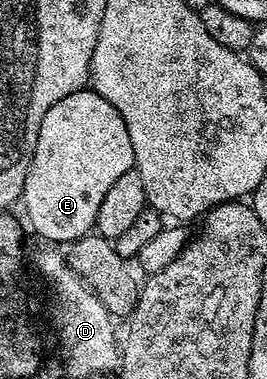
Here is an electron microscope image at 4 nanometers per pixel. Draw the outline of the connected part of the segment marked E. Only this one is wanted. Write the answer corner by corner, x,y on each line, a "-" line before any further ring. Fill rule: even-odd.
89,88
85,90
77,90
72,92
72,96
64,96
64,100
60,100
56,104
52,104
52,108
48,108
48,112
44,112
44,120
40,120
40,132
38,133
38,139
36,140
36,148
34,149
34,159
32,164
28,168
28,176
24,180
24,188
22,189
22,197
20,199
21,205
26,205
26,218
25,221
28,223
30,221
30,226
39,234
42,238
47,238
47,243
50,244
60,244
58,242
63,242
63,244
69,244
74,242
78,238
83,238
85,234
91,233
94,230
94,221
96,220
96,212
100,212
100,204
104,200
104,195
108,192
108,188
112,188
112,184
116,184
116,180
120,180
120,176
124,176
124,172
134,169
134,153
132,152
132,140
128,140
128,128
124,128
124,120
120,120
120,112
116,112
116,108
112,108
112,104
108,104
108,100
104,100
104,96
100,96
95,90

